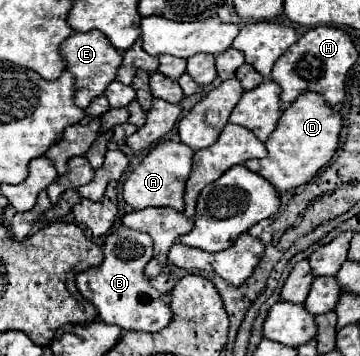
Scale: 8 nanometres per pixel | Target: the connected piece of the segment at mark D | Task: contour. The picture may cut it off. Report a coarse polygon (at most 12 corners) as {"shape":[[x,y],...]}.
{"shape":[[303,93],[243,165],[277,191],[311,181],[339,143],[341,115]]}

